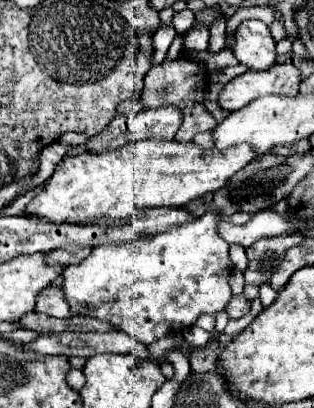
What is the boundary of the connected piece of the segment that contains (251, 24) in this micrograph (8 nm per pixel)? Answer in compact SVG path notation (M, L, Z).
M244 20L234 32L234 56L240 64L246 64L250 70L266 70L276 62L274 46L276 42L270 36L270 30L260 20Z

